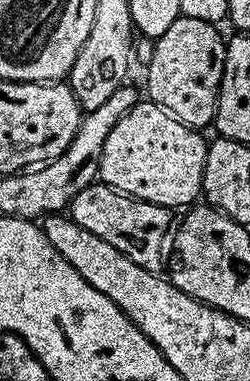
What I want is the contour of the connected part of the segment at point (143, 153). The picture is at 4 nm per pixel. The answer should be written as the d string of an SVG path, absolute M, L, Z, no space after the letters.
M139 100L130 110L111 128L107 136L107 144L103 144L103 156L99 171L100 181L122 190L131 198L138 198L151 204L168 206L170 208L189 208L202 197L203 168L205 167L206 139L201 139L196 129L184 126L174 118L168 110L148 100Z

